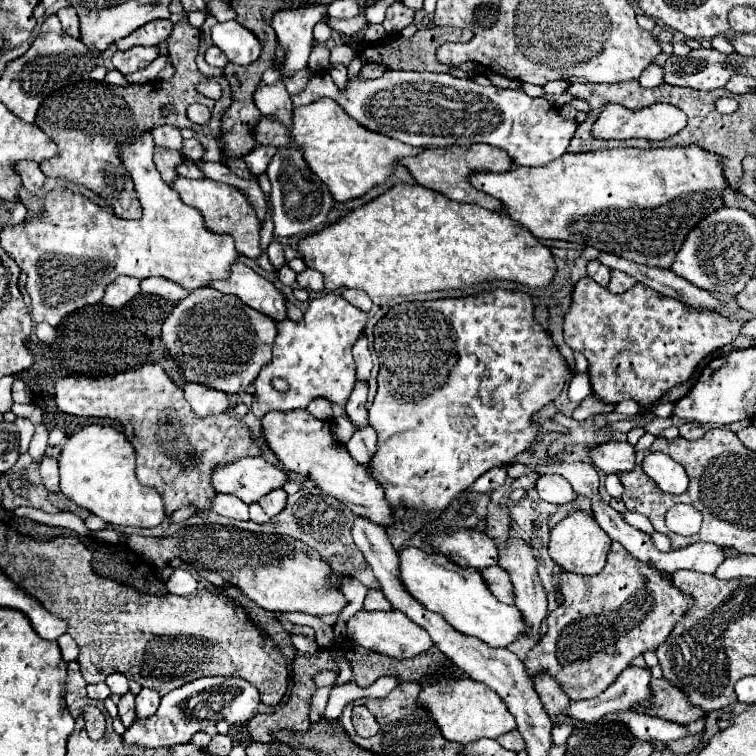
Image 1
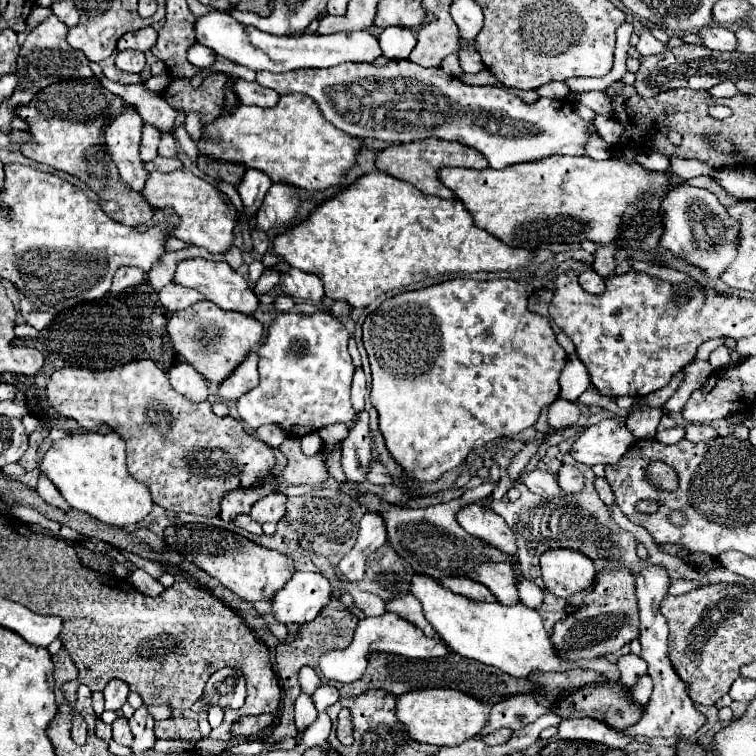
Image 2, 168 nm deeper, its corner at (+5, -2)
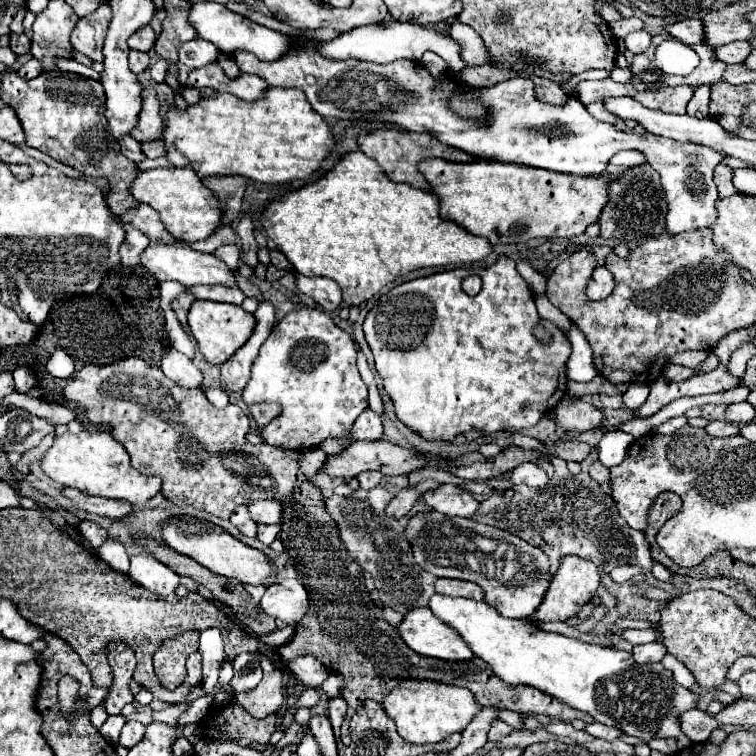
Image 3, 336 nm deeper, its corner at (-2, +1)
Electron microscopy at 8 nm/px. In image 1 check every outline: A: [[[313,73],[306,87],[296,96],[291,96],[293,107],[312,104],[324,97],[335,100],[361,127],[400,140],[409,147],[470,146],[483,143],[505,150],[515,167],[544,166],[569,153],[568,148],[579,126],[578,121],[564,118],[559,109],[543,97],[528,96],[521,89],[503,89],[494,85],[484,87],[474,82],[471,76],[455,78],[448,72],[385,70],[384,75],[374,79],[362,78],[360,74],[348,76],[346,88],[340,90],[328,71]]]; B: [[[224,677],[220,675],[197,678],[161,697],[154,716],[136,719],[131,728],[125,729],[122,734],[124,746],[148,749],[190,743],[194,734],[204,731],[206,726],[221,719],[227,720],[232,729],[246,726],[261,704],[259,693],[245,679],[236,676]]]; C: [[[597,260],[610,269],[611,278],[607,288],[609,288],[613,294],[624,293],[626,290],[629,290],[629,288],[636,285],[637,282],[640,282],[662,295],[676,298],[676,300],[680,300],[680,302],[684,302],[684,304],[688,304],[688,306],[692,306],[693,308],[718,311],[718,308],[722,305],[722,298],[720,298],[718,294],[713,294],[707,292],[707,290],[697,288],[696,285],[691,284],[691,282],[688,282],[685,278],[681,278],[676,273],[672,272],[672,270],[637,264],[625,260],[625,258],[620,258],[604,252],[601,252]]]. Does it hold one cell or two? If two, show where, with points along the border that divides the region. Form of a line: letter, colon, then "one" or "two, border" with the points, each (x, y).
A: one
B: one
C: two, border (610, 269), (620, 269), (637, 281)

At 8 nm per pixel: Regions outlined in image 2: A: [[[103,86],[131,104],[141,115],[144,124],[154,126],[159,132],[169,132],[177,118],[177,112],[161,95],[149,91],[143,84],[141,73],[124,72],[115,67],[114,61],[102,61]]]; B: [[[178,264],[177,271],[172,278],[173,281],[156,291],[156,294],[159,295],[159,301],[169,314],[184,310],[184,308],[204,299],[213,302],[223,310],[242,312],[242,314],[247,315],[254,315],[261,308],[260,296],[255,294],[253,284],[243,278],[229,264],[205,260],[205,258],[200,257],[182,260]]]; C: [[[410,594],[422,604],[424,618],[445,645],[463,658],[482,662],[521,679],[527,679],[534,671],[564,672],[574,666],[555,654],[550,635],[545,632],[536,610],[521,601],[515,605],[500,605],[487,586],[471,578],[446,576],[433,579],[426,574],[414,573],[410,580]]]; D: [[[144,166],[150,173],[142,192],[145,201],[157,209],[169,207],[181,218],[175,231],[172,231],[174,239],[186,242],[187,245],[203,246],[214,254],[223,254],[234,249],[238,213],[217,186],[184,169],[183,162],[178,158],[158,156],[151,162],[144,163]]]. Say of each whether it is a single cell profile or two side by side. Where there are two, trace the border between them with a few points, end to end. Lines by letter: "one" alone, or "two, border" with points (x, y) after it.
A: two, border (105, 77), (124, 84), (142, 83)
B: two, border (172, 282), (176, 281), (186, 287), (194, 288), (204, 298)
C: two, border (440, 579), (439, 581), (448, 589), (472, 600), (496, 602)
D: two, border (183, 169), (179, 168), (168, 172), (154, 170), (150, 173)

